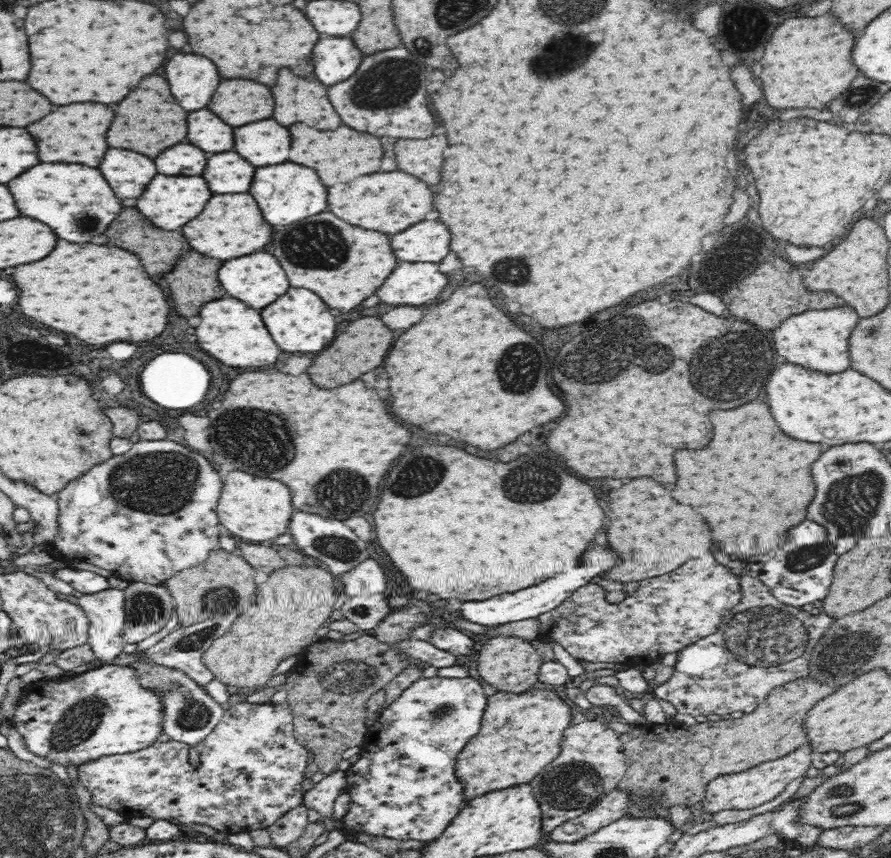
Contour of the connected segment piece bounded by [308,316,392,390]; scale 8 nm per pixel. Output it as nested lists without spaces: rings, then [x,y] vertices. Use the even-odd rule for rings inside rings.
[[[364,316],[364,318],[350,322],[346,328],[348,330],[338,334],[334,338],[334,342],[320,356],[316,356],[312,366],[308,368],[310,380],[314,382],[314,386],[318,386],[322,390],[330,390],[330,388],[336,388],[340,384],[350,384],[360,374],[368,372],[370,368],[380,366],[388,348],[392,346],[392,332],[378,318]]]

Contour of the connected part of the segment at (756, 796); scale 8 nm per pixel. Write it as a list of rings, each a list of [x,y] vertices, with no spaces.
[[[804,744],[780,759],[758,764],[746,771],[718,776],[707,784],[702,808],[710,815],[722,812],[722,810],[754,810],[766,802],[774,800],[776,796],[782,794],[787,784],[795,778],[803,776],[806,770],[812,766],[814,757],[815,754],[812,753],[810,746]]]

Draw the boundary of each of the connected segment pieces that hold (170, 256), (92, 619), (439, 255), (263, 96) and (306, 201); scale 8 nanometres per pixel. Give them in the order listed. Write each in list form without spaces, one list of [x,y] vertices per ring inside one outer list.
[[[134,208],[122,210],[122,214],[116,218],[116,224],[112,224],[112,228],[106,232],[106,236],[110,238],[112,246],[134,252],[142,260],[142,266],[148,274],[170,272],[174,268],[176,256],[182,252],[182,244],[184,244],[184,236],[180,232],[160,232],[158,228],[148,228],[148,224],[144,224],[144,220],[140,220],[140,216],[136,216]]]
[[[108,588],[94,594],[83,594],[79,598],[79,605],[88,615],[88,645],[93,650],[95,664],[114,665],[122,654],[123,628],[126,624],[125,594],[123,590]]]
[[[422,220],[390,238],[392,254],[400,262],[440,262],[448,254],[448,230],[436,220]]]
[[[222,80],[208,108],[230,126],[244,126],[272,116],[272,94],[252,80]]]
[[[274,164],[268,168],[256,168],[254,182],[250,186],[250,194],[258,202],[264,220],[270,226],[286,226],[296,220],[320,214],[326,210],[326,188],[320,184],[316,172],[312,168],[304,168],[300,164]]]

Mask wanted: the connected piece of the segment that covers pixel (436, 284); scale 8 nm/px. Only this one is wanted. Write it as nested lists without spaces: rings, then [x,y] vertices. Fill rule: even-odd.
[[[398,264],[376,296],[388,306],[422,306],[438,298],[444,286],[446,278],[438,272],[438,264]]]

